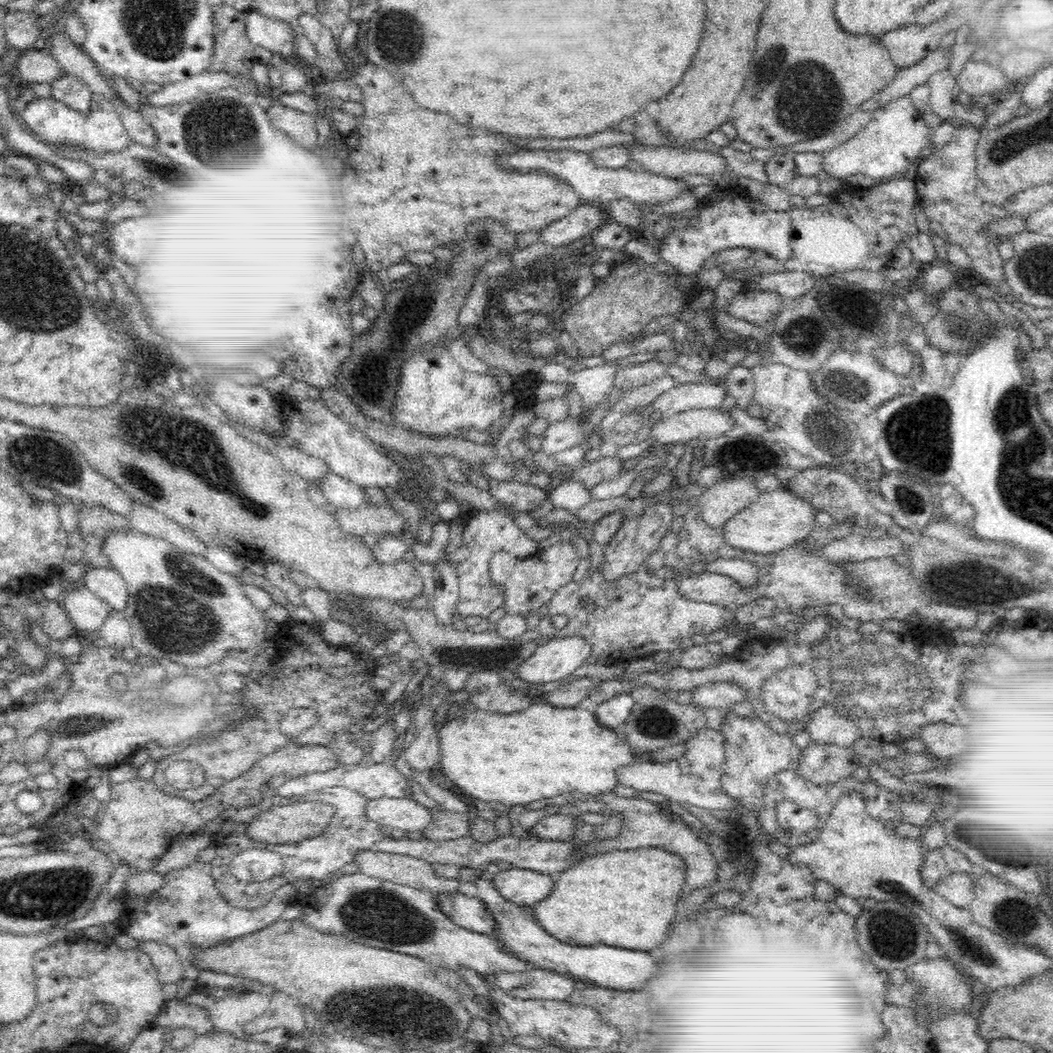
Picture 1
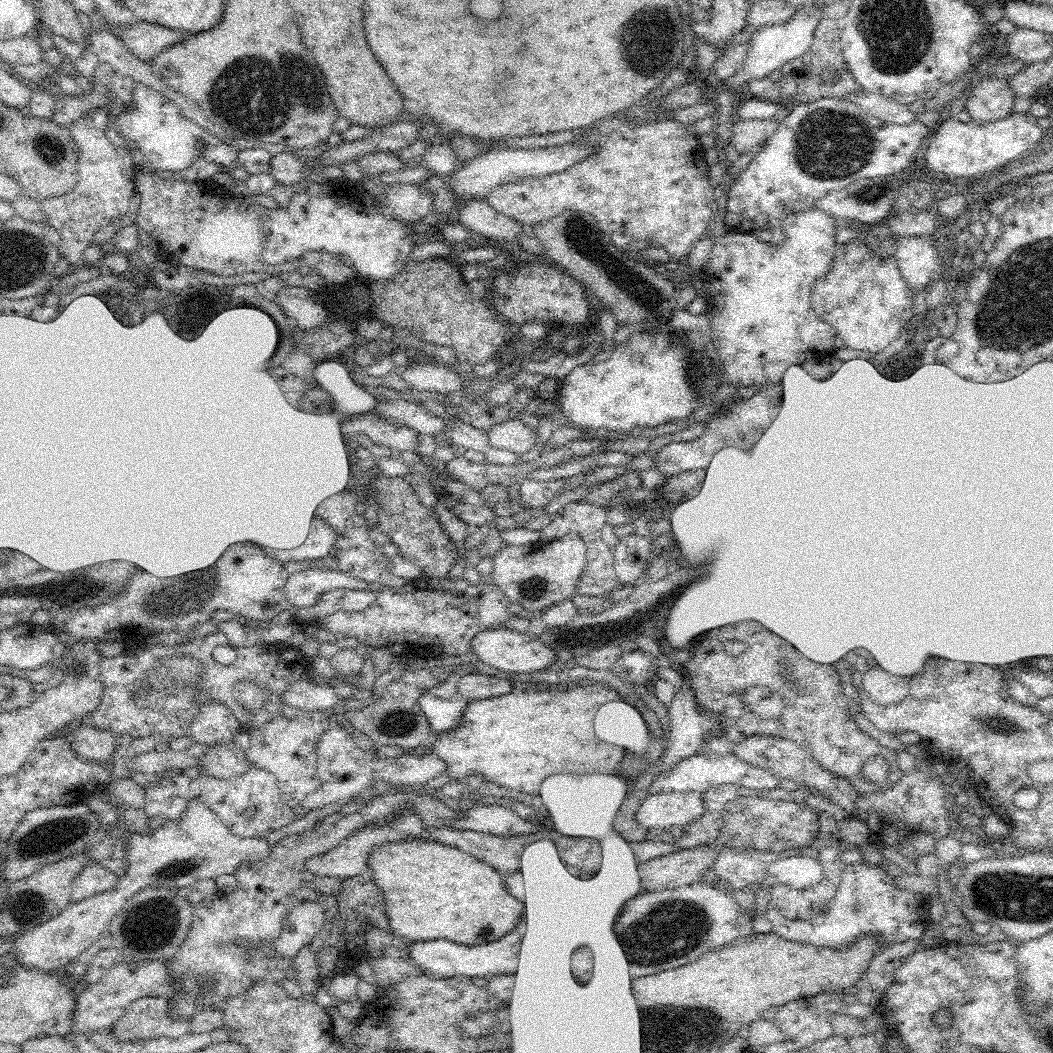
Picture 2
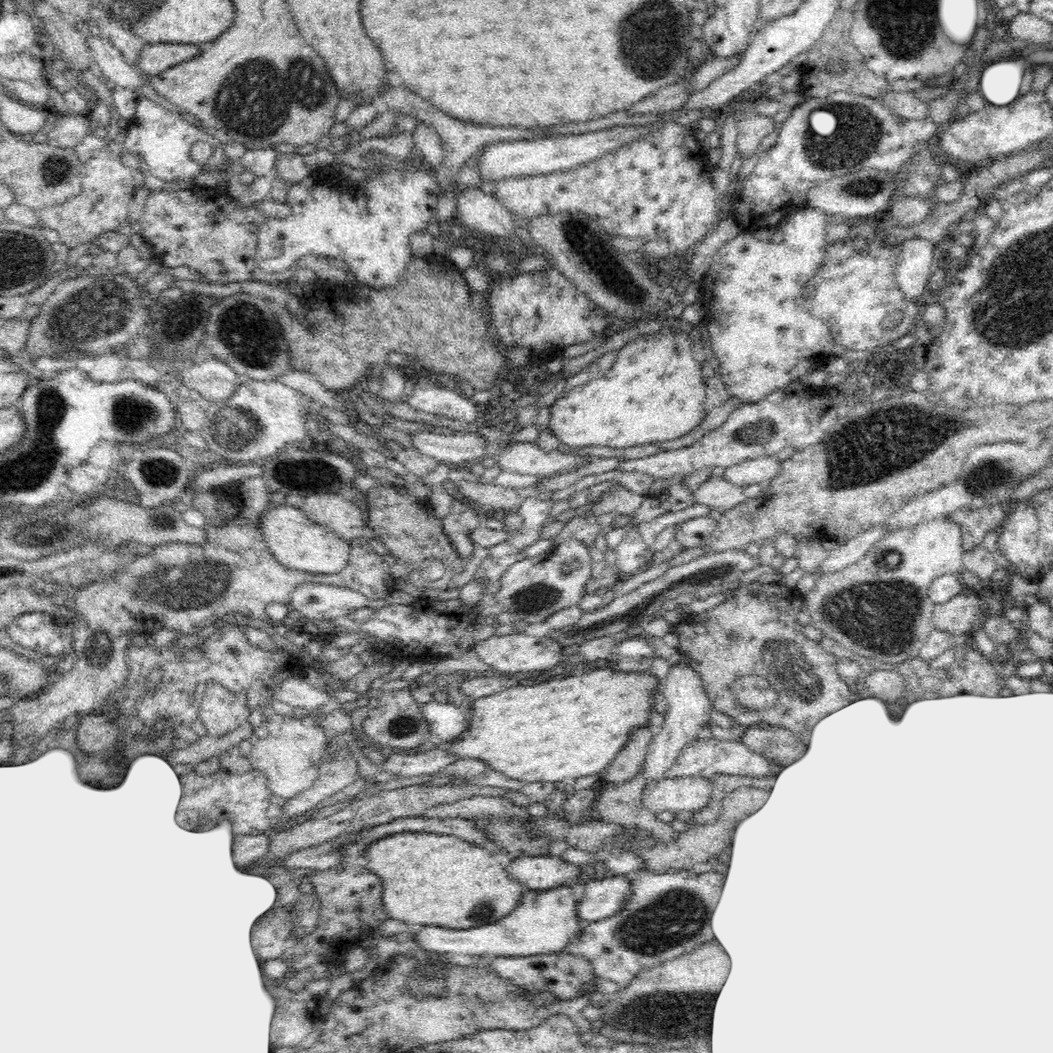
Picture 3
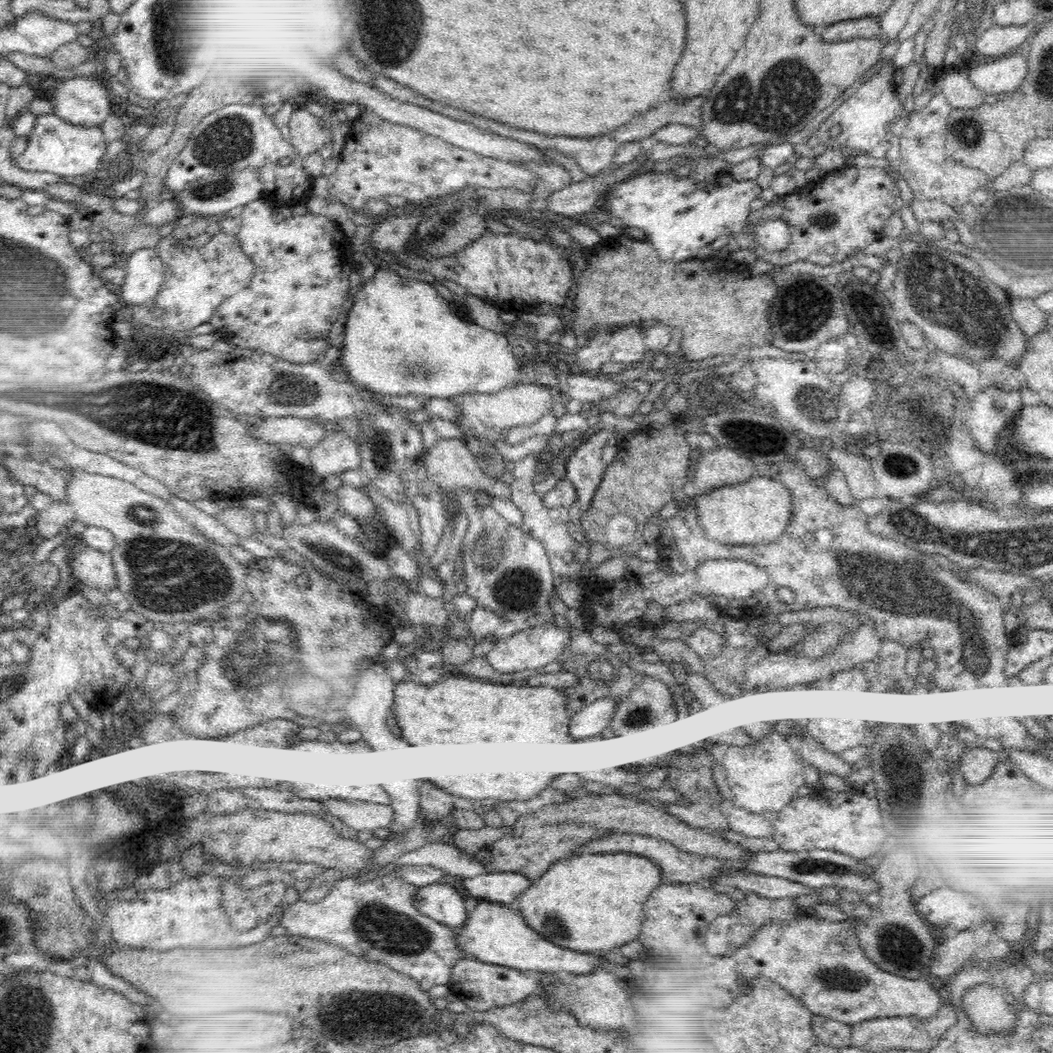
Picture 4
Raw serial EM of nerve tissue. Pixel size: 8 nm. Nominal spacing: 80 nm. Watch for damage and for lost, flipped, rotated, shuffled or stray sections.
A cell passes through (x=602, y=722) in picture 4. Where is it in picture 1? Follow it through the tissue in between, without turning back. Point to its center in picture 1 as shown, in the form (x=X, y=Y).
(x=614, y=713)

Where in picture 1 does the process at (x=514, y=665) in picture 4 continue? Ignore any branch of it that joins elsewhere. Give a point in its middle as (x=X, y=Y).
(x=559, y=659)

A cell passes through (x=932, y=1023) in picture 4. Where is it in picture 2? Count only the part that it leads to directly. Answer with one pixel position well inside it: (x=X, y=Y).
(x=147, y=1019)

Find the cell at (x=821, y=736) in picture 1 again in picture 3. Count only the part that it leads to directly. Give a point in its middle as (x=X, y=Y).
(x=220, y=712)

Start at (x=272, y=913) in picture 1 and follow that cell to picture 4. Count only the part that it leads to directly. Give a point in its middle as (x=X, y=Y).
(x=187, y=915)

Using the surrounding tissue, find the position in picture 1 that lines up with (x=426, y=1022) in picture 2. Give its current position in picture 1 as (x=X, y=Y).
(x=625, y=1033)

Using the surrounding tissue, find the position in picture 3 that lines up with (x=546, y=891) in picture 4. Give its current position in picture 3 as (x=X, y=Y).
(x=497, y=875)

